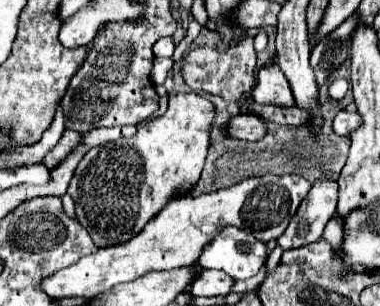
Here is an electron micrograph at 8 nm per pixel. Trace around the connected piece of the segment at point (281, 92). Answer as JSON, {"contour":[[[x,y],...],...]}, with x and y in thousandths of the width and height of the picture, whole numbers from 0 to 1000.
{"contour":[[[726,206],[689,212],[679,225],[679,271],[663,297],[663,317],[679,337],[721,337],[721,343],[774,343],[774,310],[758,284],[753,245],[737,232]]]}

